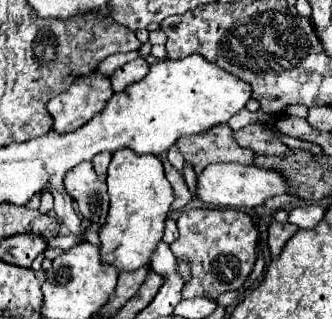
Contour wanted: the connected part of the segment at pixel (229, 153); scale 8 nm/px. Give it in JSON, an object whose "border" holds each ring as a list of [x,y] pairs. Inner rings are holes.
{"border":[[[227,124],[215,126],[199,136],[183,136],[177,142],[177,148],[183,154],[185,162],[193,166],[195,174],[203,172],[203,168],[207,168],[207,164],[213,162],[255,162],[255,154],[251,150],[245,150],[239,144],[235,144],[233,130]]]}

